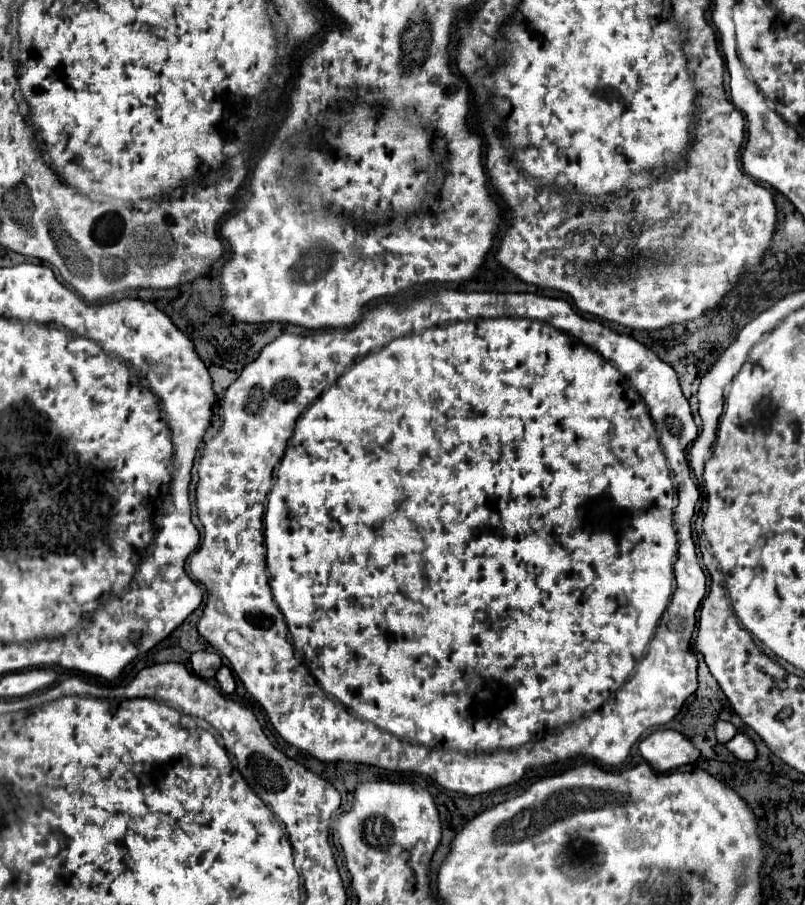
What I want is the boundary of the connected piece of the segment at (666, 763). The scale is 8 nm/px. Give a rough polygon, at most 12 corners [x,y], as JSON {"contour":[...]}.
{"contour":[[655,730],[639,744],[657,772],[669,772],[699,758],[689,738]]}

